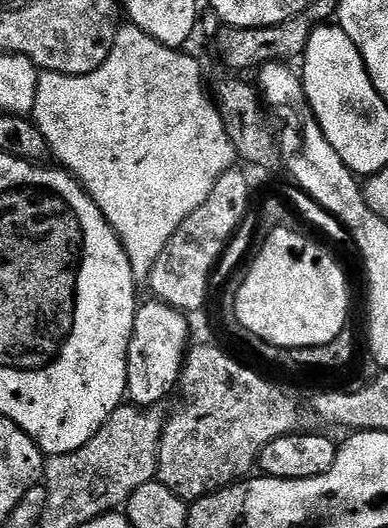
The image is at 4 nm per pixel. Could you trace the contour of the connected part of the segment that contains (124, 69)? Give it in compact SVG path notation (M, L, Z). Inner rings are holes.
M133 23L123 24L119 28L108 59L104 59L104 63L96 67L96 71L88 75L39 72L32 120L38 126L40 135L44 135L47 150L52 157L54 153L55 159L58 160L55 162L67 173L71 173L96 203L96 207L100 207L104 219L113 227L114 233L120 239L130 260L132 275L138 283L145 282L149 278L155 259L168 243L168 239L172 239L176 227L180 227L180 223L184 223L184 219L188 219L188 215L192 215L192 211L196 211L196 207L200 207L204 199L212 195L212 187L216 187L220 175L226 173L236 161L234 144L230 142L230 136L222 122L222 114L219 113L217 106L212 104L211 94L209 97L205 87L202 86L202 69L198 66L197 59L189 57L186 51L170 49L160 44L156 39L149 37L144 30L136 28Z

